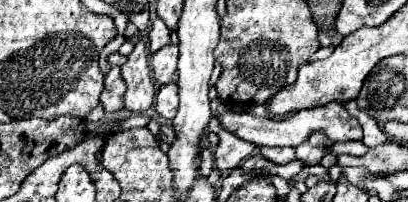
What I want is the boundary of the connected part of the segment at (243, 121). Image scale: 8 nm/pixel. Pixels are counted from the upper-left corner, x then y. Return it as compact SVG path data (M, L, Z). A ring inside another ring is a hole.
M331 102L331 104L327 104L323 108L315 108L315 110L301 110L301 112L293 114L291 118L285 118L285 120L257 118L249 112L241 112L241 114L239 112L225 112L217 120L219 120L221 128L225 128L227 132L231 132L231 134L239 136L241 140L247 140L257 147L297 147L313 132L323 132L333 142L347 142L347 140L361 140L363 138L363 132L361 132L357 118L353 118L345 110L345 106L339 104L339 102Z

